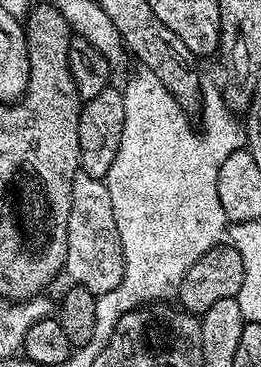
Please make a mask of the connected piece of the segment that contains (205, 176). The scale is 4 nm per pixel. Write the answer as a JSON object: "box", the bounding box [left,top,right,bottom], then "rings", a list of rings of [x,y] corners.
{"box":[93,68,245,349],"rings":[[[142,68],[136,71],[128,80],[127,87],[121,90],[125,104],[125,132],[121,132],[121,148],[117,148],[113,168],[109,168],[105,179],[123,245],[125,272],[117,288],[95,299],[97,328],[93,341],[102,349],[109,344],[109,336],[113,336],[113,328],[117,328],[117,320],[121,320],[125,312],[174,299],[179,293],[181,280],[185,280],[185,272],[189,272],[189,268],[193,268],[209,248],[224,241],[229,221],[218,196],[219,166],[234,150],[242,150],[245,146],[244,123],[235,119],[238,118],[236,111],[227,107],[218,89],[202,91],[203,131],[198,134],[187,119],[188,111],[171,95],[169,88],[165,88],[153,72]]]}

